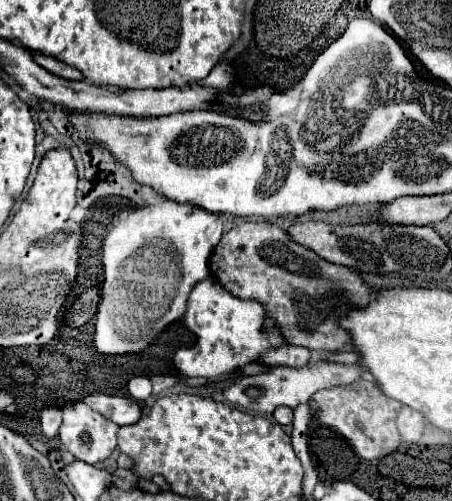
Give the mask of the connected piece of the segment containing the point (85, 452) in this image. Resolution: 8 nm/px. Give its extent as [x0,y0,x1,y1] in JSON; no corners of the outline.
[59,402,119,464]

